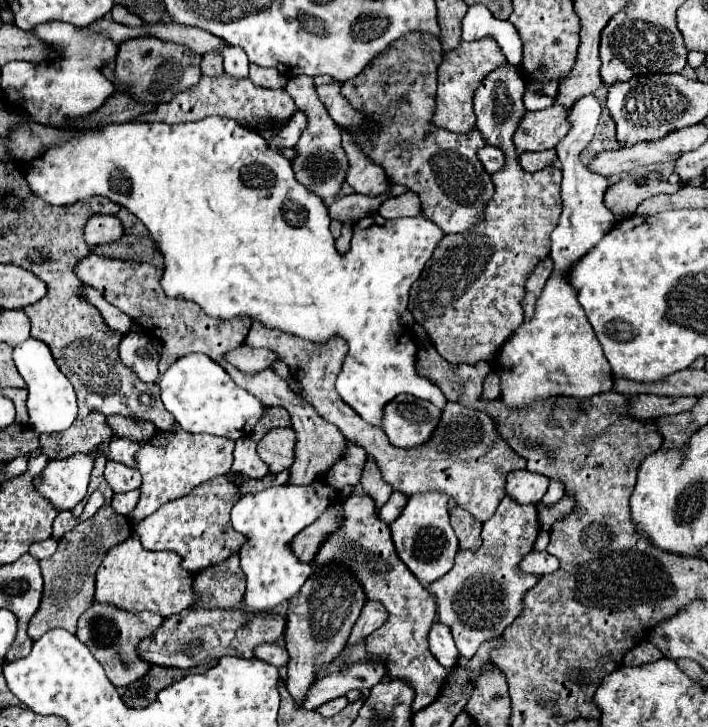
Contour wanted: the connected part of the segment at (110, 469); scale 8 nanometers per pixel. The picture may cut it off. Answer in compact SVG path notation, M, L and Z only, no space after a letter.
M116 461L106 463L104 475L106 475L106 481L114 493L126 493L132 489L140 489L140 485L142 485L142 477L136 469L130 469L126 465L118 465Z

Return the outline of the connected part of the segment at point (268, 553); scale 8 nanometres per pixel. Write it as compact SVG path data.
M316 479L308 487L280 485L242 495L242 499L232 507L232 527L246 537L246 543L240 547L240 567L248 579L244 611L258 613L272 609L278 603L290 601L290 597L300 591L312 567L292 553L292 539L316 521L334 499L336 491L324 479Z

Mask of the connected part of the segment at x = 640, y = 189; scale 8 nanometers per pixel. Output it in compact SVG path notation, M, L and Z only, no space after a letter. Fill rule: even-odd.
M650 173L646 183L638 183L634 177L626 177L614 185L610 185L604 193L606 207L616 215L616 219L626 219L634 213L634 209L648 197L660 193L676 193L678 185L670 185L662 181L658 173Z

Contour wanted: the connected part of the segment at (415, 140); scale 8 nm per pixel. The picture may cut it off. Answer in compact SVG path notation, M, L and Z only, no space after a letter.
M420 31L408 33L374 57L372 67L346 81L342 95L354 109L380 123L380 131L352 135L358 147L386 169L392 183L400 183L420 197L422 215L436 223L442 233L464 233L482 219L492 195L492 181L476 157L476 151L484 147L478 129L460 135L432 125L436 69L440 61L442 45L434 35Z

